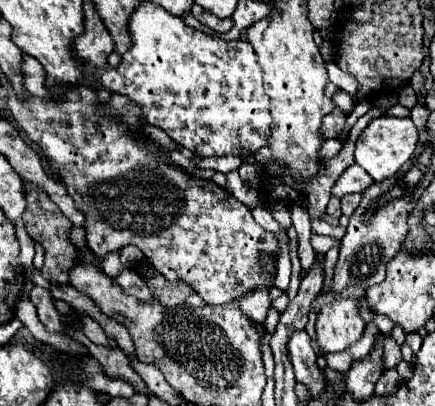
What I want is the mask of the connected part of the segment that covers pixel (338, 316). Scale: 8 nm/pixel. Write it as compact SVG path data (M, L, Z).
M334 301L320 309L316 321L316 345L322 355L346 351L362 337L366 323L360 319L358 309L360 303L356 301Z

